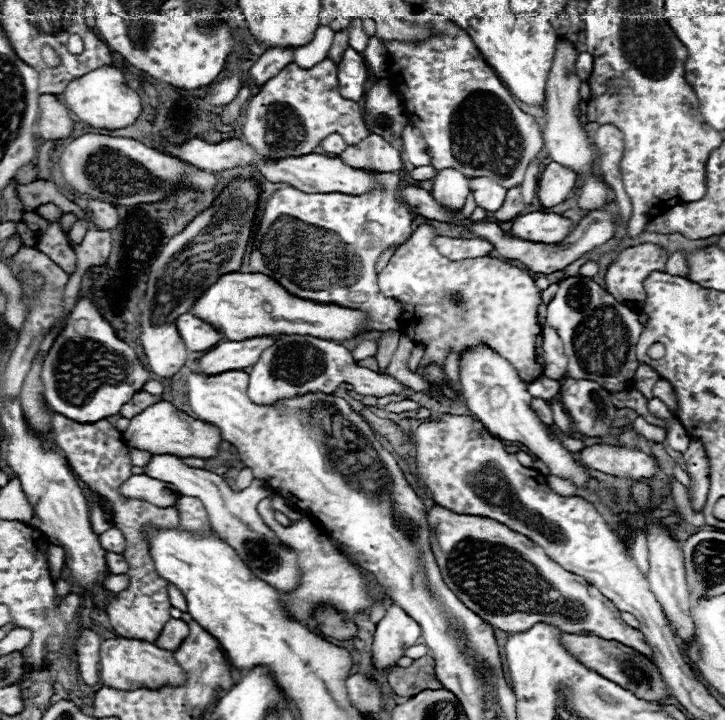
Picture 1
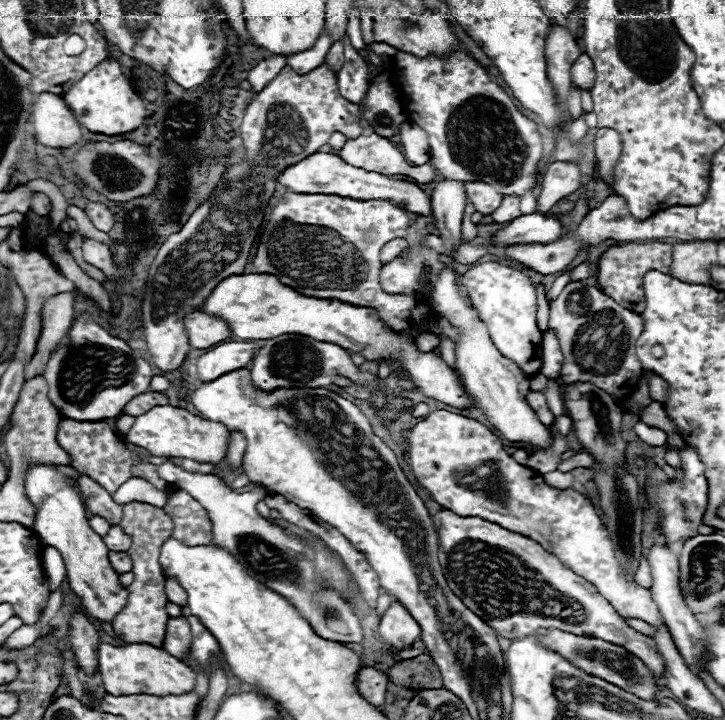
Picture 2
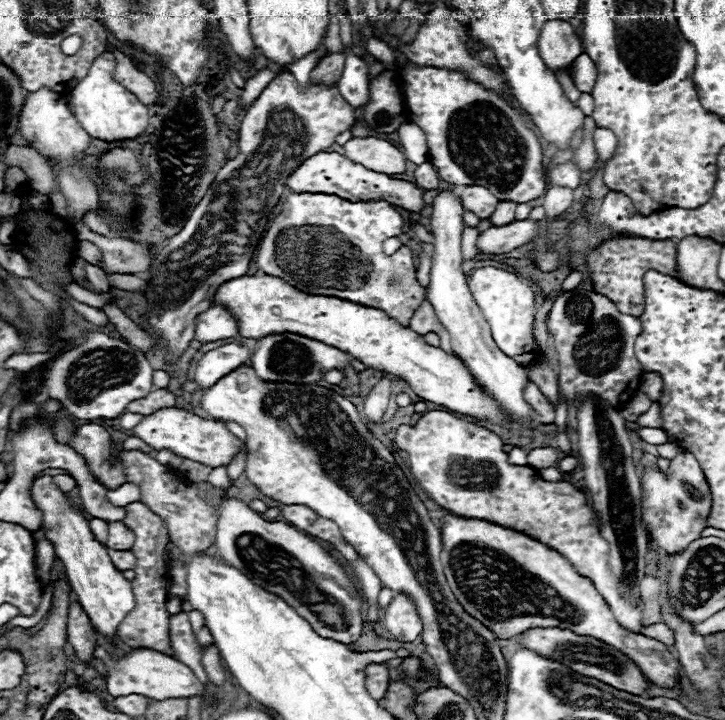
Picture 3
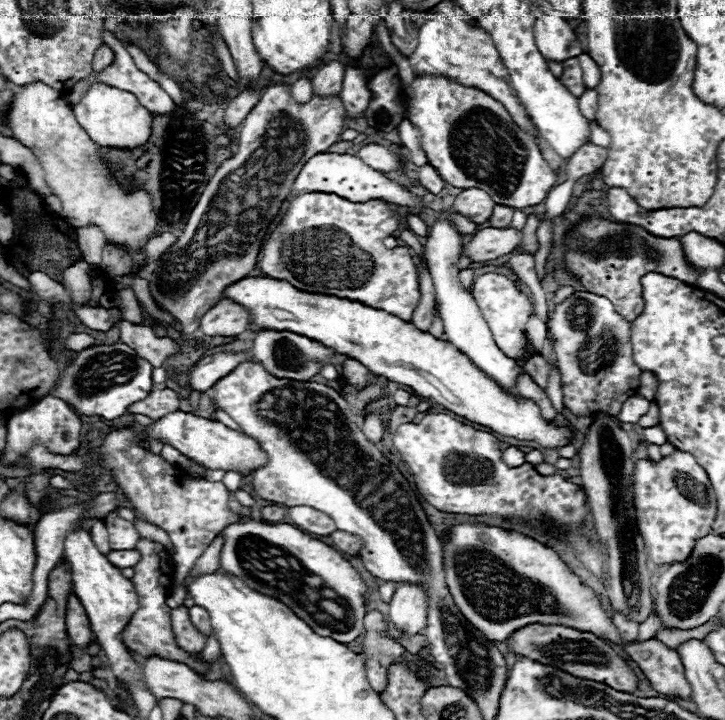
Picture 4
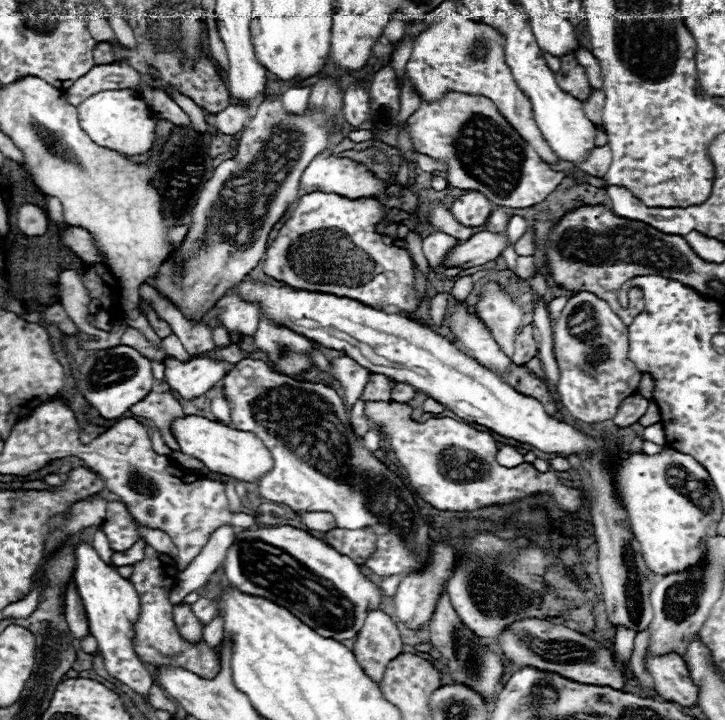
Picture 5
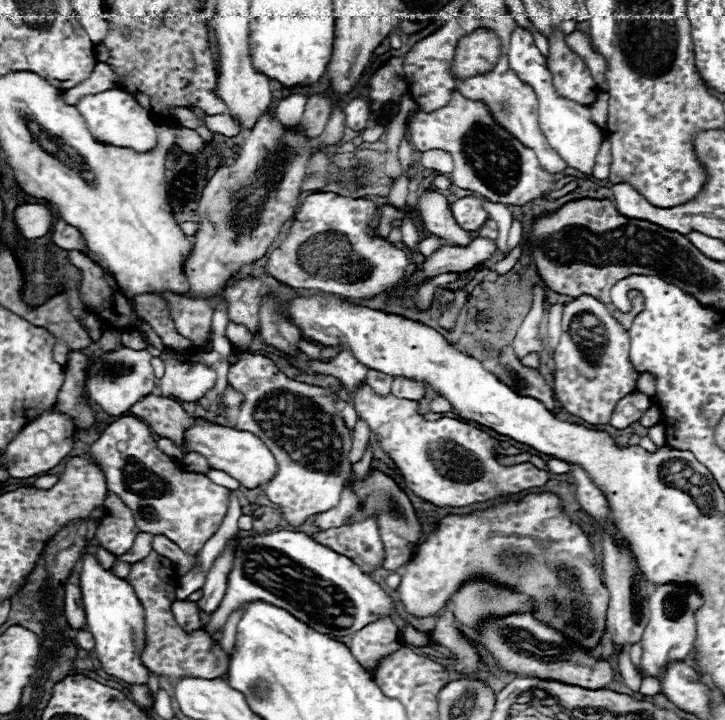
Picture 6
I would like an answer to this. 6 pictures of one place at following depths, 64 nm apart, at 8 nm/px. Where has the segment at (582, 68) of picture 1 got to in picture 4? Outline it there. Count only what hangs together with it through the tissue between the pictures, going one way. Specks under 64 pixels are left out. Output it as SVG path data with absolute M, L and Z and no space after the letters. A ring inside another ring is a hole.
M580 54L578 62L580 62L580 68L582 68L582 82L584 82L584 86L588 90L596 88L598 82L600 82L600 68L598 68L598 64L594 64L594 60L588 54Z

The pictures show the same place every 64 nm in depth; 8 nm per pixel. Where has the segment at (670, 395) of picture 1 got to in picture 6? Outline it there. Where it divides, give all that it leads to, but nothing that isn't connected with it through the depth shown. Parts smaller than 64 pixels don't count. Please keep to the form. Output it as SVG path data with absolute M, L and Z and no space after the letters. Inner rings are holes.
M642 372L638 378L638 392L644 392L646 396L654 396L656 392L656 378L650 372Z

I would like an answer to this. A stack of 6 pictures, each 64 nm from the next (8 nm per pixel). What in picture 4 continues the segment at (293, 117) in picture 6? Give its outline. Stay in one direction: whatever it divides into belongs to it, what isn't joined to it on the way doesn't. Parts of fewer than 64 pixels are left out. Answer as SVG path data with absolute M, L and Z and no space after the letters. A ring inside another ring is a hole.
M304 76L300 80L296 80L292 84L292 94L294 94L294 98L298 102L308 102L310 96L312 96L312 84L310 84L310 80L304 78Z

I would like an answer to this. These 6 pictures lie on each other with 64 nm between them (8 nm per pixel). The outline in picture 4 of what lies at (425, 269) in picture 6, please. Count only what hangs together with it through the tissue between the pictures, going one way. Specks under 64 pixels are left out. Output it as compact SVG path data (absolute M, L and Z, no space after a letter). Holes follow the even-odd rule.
M484 228L474 234L474 240L468 244L468 254L474 262L486 262L504 254L510 254L520 244L520 238L522 238L522 230L518 232L514 228Z

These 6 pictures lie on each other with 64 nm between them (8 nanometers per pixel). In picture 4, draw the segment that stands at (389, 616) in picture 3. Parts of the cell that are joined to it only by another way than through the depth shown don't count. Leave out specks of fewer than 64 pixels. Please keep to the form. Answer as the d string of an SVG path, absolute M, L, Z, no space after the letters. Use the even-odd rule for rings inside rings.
M400 584L390 600L390 624L406 636L416 636L426 628L426 594L420 586Z

